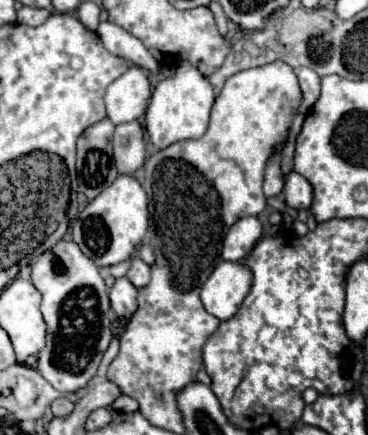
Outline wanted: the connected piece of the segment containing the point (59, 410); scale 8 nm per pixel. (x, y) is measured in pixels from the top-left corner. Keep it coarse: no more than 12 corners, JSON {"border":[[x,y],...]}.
{"border":[[65,397],[51,403],[55,417],[65,417],[73,411],[73,403]]}

